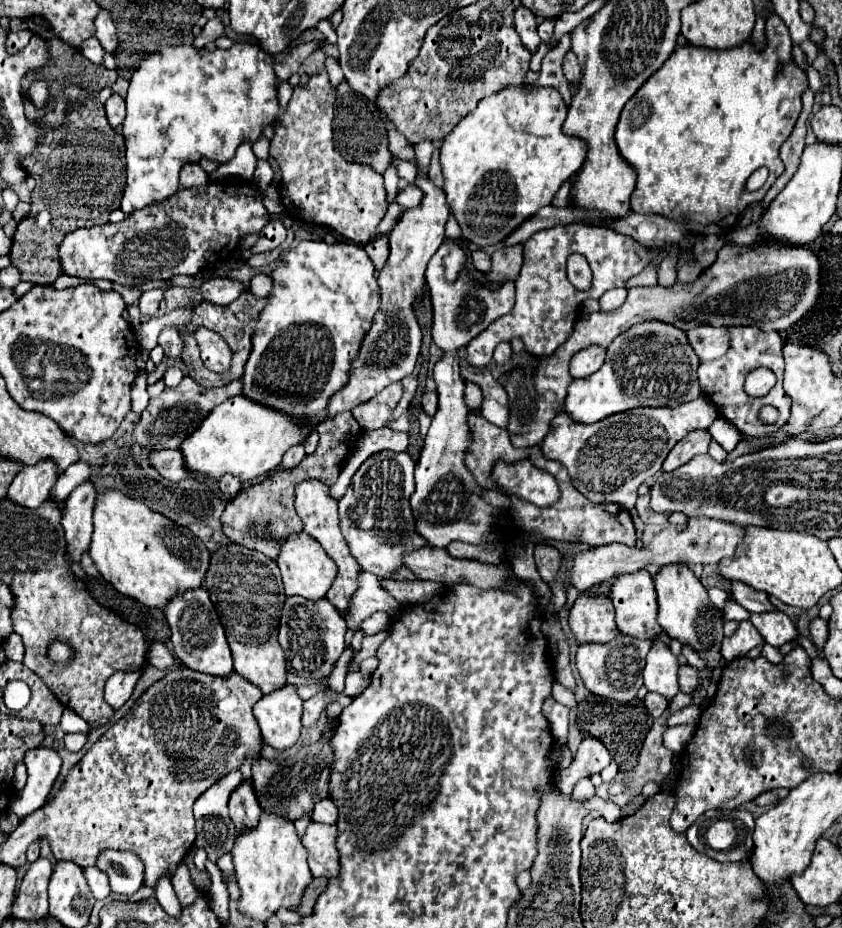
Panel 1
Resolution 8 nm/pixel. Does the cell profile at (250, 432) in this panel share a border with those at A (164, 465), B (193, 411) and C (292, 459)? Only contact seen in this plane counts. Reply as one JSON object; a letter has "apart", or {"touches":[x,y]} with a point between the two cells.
{"A":{"touches":[185,462]},"B":{"touches":[207,415]},"C":{"touches":[286,452]}}

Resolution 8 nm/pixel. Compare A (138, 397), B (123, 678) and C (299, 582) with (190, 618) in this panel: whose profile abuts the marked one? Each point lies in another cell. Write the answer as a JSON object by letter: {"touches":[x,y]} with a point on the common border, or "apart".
{"A":"apart","B":"apart","C":"apart"}

